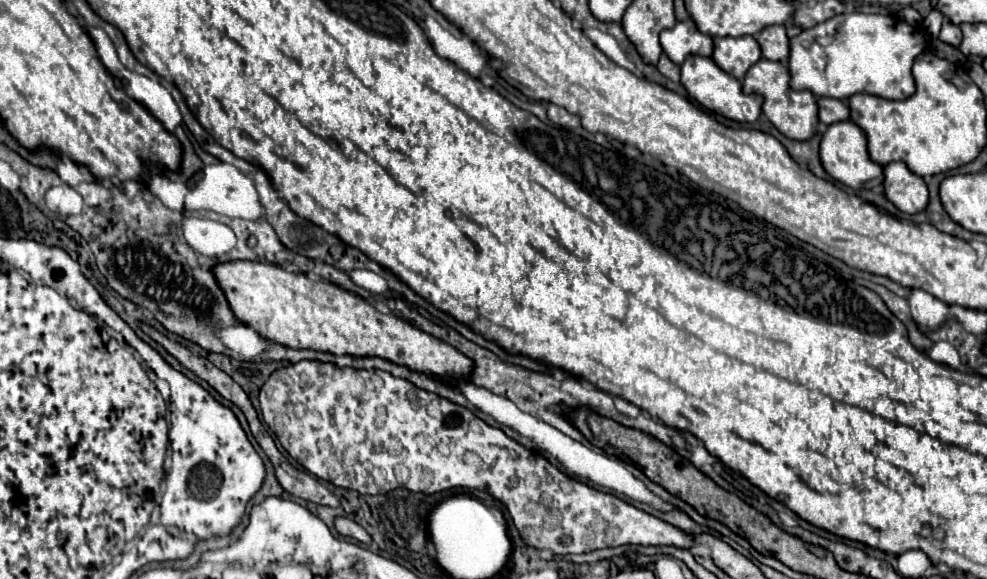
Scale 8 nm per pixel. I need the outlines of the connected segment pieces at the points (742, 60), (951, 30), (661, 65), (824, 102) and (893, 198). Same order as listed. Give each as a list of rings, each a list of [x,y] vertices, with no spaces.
[[[726,36],[726,38],[714,38],[712,42],[714,42],[712,60],[716,62],[716,66],[736,76],[738,80],[742,80],[746,70],[762,58],[760,46],[752,36],[740,36],[740,38]]]
[[[944,22],[938,38],[940,38],[942,42],[946,42],[946,44],[958,46],[958,44],[962,42],[962,32],[960,32],[960,28],[958,28],[956,24],[952,24],[952,22]]]
[[[666,54],[660,56],[656,68],[658,68],[658,72],[660,72],[662,76],[670,78],[672,82],[680,82],[680,66],[676,66],[674,62],[670,62],[670,58],[668,58]]]
[[[816,98],[816,104],[818,104],[818,120],[822,124],[826,124],[826,126],[850,118],[850,110],[848,110],[848,106],[846,106],[844,100]]]
[[[904,162],[884,166],[884,194],[900,212],[906,214],[922,212],[928,204],[928,188],[924,180],[912,174]]]

